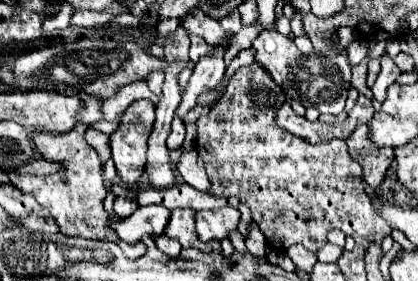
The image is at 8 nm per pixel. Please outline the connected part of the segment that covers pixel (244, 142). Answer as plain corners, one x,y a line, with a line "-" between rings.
254,63
250,91
228,91
196,121
196,149
206,165
212,195
238,197
246,203
270,247
278,251
300,243
316,253
326,243
330,229
342,229
364,249
370,243
380,243
392,229
372,209
364,189
362,167
350,157
346,141
333,139
314,147
278,129
274,117
278,105
284,103
286,93
274,85
262,65

